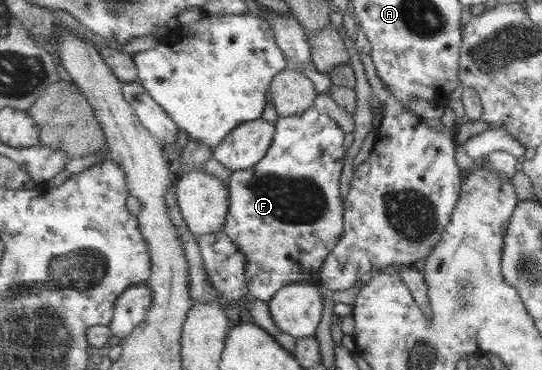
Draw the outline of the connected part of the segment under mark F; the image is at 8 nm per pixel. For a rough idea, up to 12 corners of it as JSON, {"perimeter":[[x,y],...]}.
{"perimeter":[[279,117],[233,171],[226,234],[250,296],[317,281],[345,233],[346,133]]}

